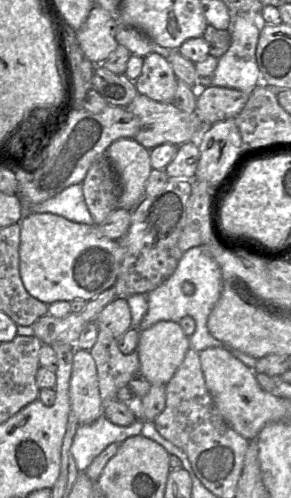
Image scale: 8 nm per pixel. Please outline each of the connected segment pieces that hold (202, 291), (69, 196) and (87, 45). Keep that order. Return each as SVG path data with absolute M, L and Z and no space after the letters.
M193 247L182 255L177 268L163 284L147 294L133 294L127 298L132 328L137 328L140 332L159 321L179 323L183 317L191 316L195 320L196 329L189 337L190 349L201 352L211 347L227 348L237 359L250 369L254 369L258 359L225 345L214 338L208 330L208 317L218 302L221 292L222 273L219 265L203 247Z
M73 184L54 197L32 207L34 213L52 213L72 222L94 225L86 205L82 184Z
M94 5L76 34L86 58L94 64L102 64L118 46L116 32L117 21L107 10Z

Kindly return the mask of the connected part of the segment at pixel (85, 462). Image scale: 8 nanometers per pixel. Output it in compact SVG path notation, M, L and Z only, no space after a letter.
M102 414L91 424L80 424L71 446L71 453L79 472L85 471L111 443L122 443L131 436L141 435L143 421L136 418L129 426L119 426Z

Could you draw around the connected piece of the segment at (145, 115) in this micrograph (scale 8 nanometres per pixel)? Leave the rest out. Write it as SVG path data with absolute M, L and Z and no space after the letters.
M139 93L126 108L139 120L139 130L134 139L148 150L166 143L180 146L197 140L204 127L196 110L193 113L186 113L178 109L172 102L157 102Z

